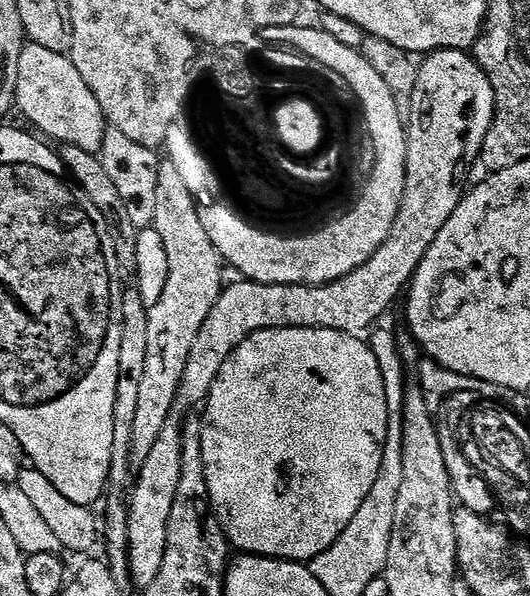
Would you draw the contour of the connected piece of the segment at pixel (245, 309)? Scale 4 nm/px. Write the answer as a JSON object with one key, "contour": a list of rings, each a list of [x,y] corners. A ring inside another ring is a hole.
{"contour":[[[395,49],[389,66],[375,66],[374,72],[381,78],[386,90],[394,98],[394,104],[404,123],[406,142],[406,170],[402,202],[398,208],[393,228],[388,234],[391,242],[384,239],[377,252],[365,260],[353,272],[326,282],[324,286],[286,286],[285,284],[261,284],[248,280],[237,280],[231,287],[224,289],[209,312],[208,318],[201,324],[200,334],[192,346],[188,363],[184,366],[183,378],[176,392],[176,412],[187,414],[202,407],[219,375],[219,368],[234,350],[250,334],[262,330],[277,328],[317,328],[318,330],[339,330],[342,334],[358,335],[359,330],[374,327],[383,315],[396,305],[397,299],[404,293],[405,287],[412,281],[414,270],[423,260],[425,252],[431,249],[427,238],[436,238],[437,232],[448,222],[449,216],[456,210],[464,192],[465,174],[477,158],[483,141],[486,140],[495,123],[495,90],[482,67],[473,62],[466,51],[442,50],[426,55],[419,70],[413,76],[407,76],[410,55],[406,51]],[[405,96],[410,101],[405,107]]]}

